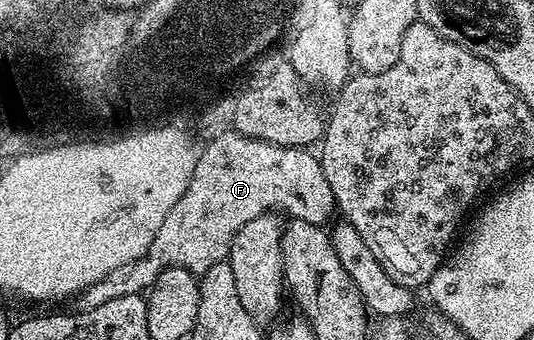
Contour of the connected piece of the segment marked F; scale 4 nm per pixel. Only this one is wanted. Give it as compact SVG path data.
M223 130L212 136L215 137L208 144L206 141L202 145L199 161L193 170L193 178L185 194L181 194L173 210L165 214L165 222L161 222L161 230L157 230L149 250L141 258L125 266L119 266L105 278L93 282L93 286L78 293L77 301L79 300L80 309L105 306L105 302L113 302L113 298L146 293L155 285L155 281L166 268L184 268L197 278L202 276L205 270L209 270L209 266L217 266L230 257L233 238L237 238L237 230L241 230L245 222L253 222L253 218L270 213L272 210L278 210L280 213L291 212L287 214L294 219L320 226L326 225L328 223L326 220L331 215L336 215L333 190L329 190L329 178L325 178L325 170L316 153L314 156L307 148L287 148L286 145L277 146L264 140L254 140L234 130Z

